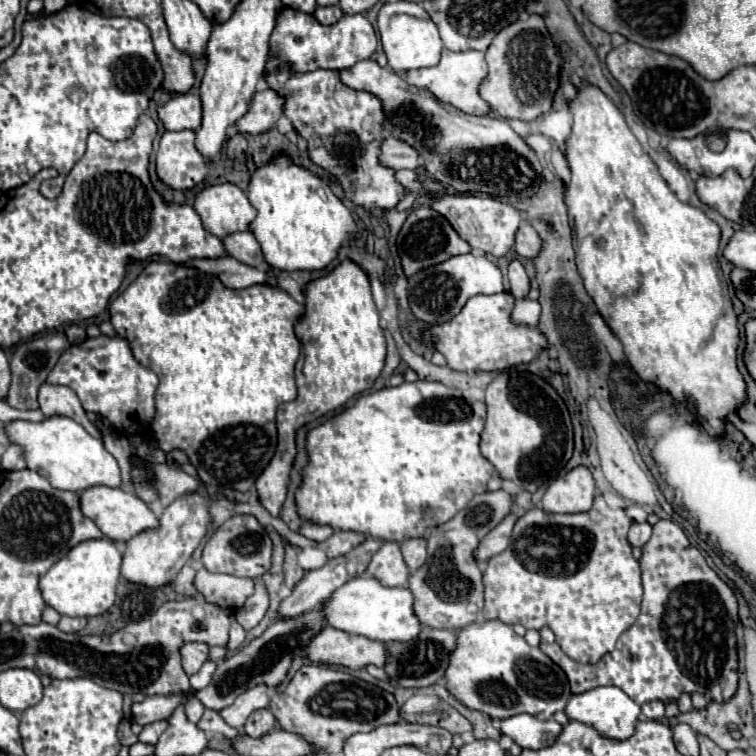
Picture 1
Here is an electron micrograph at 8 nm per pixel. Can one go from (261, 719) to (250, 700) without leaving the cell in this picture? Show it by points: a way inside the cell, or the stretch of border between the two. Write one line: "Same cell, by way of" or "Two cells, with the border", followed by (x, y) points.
Two cells, with the border (242, 732), (243, 727), (246, 725), (248, 718), (252, 715), (252, 712), (264, 708), (269, 709)

